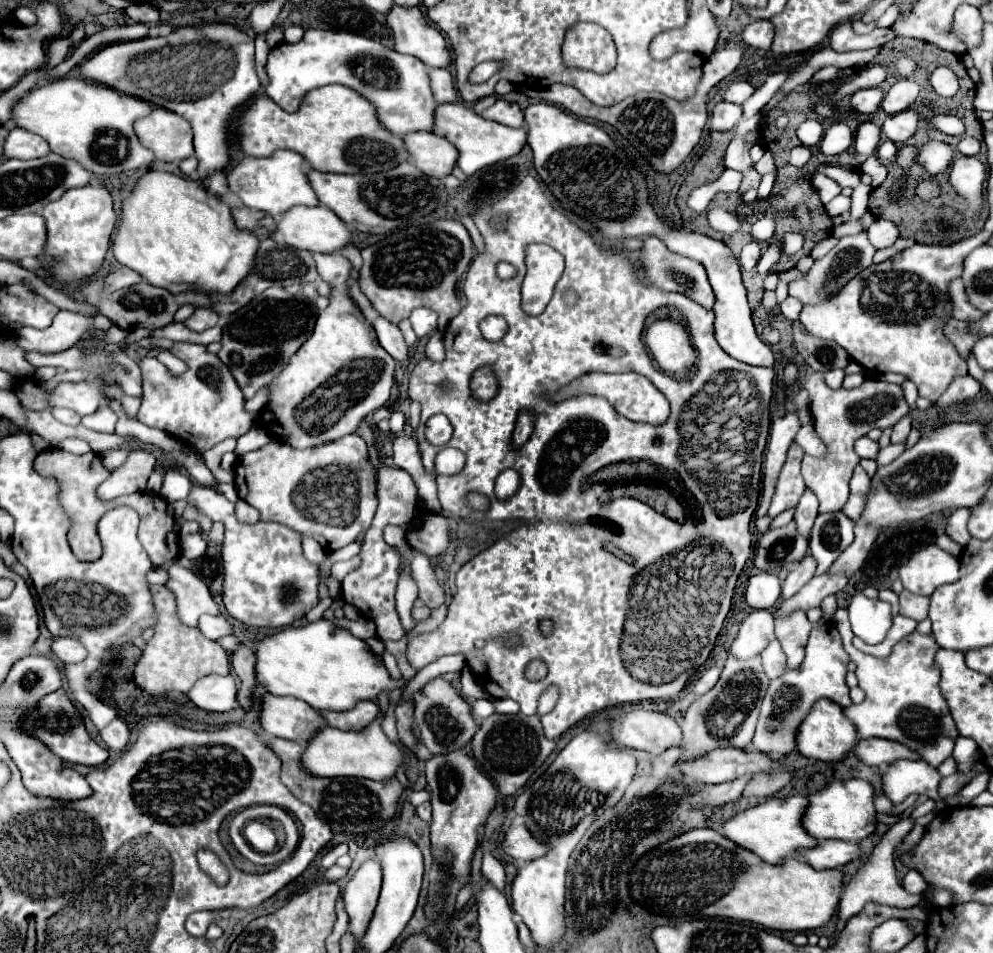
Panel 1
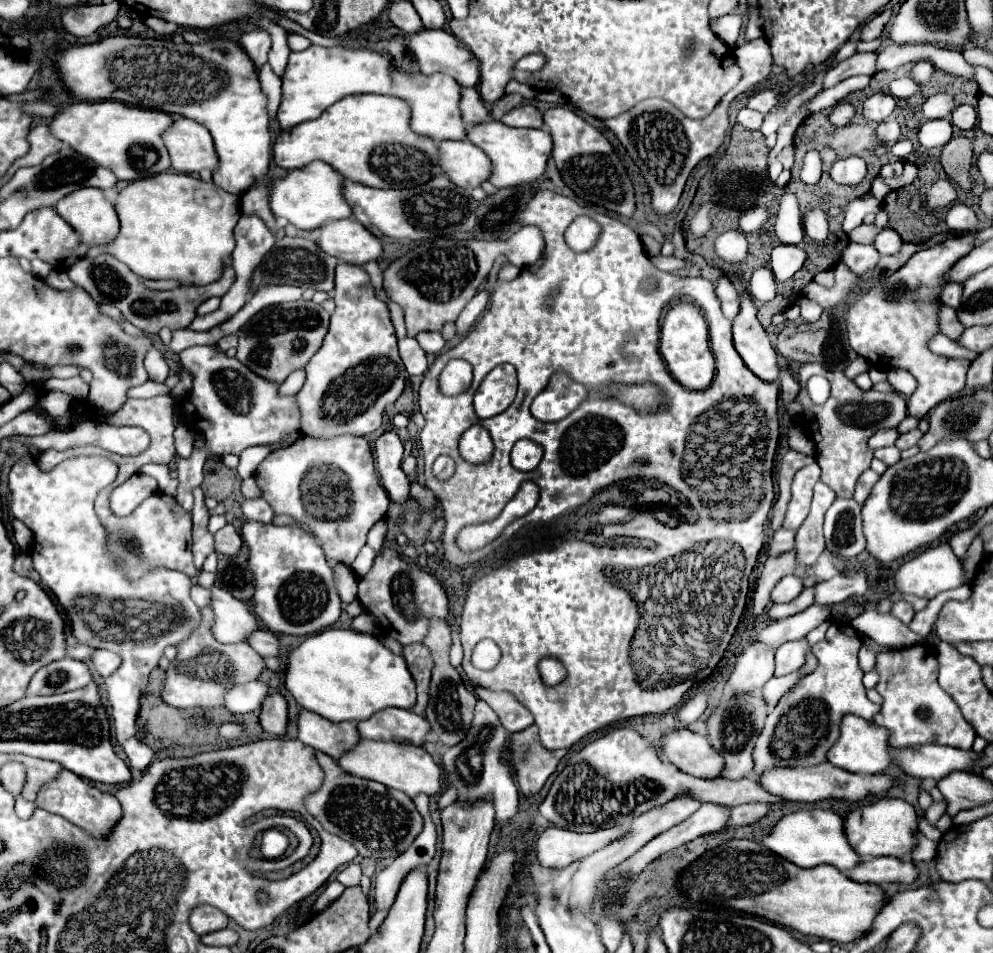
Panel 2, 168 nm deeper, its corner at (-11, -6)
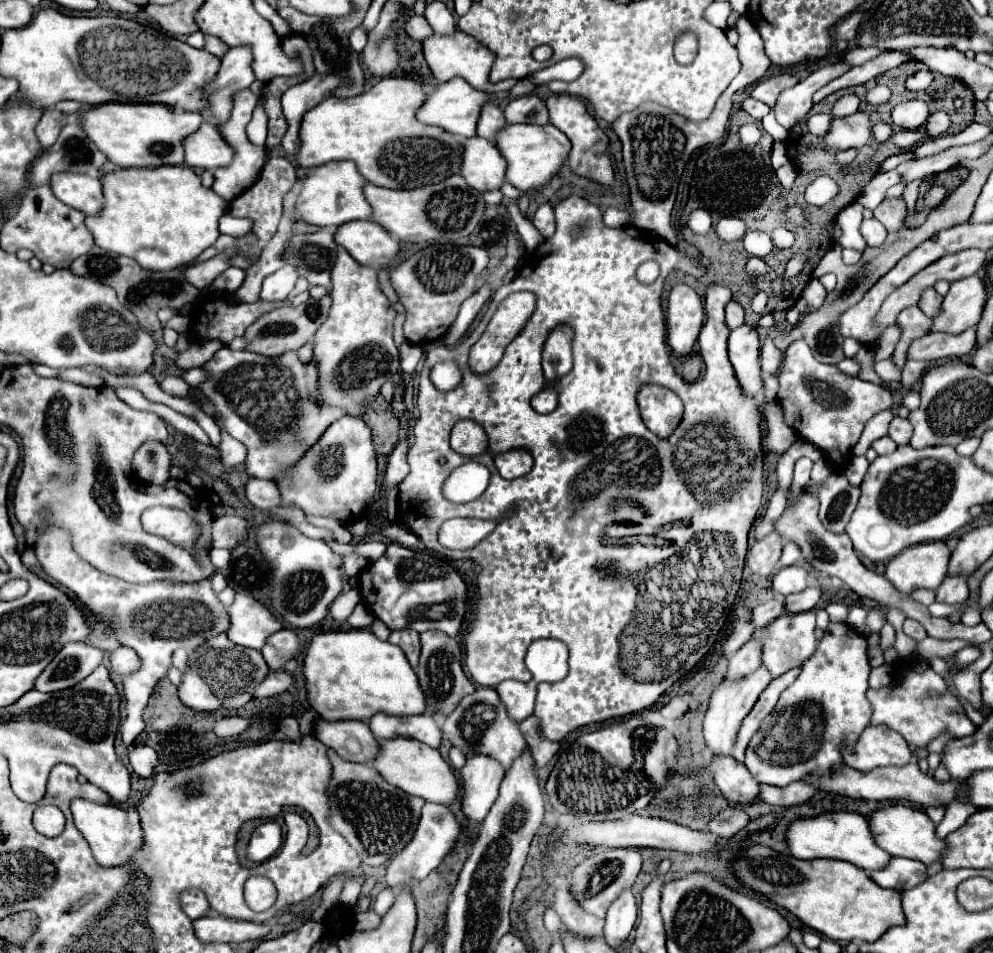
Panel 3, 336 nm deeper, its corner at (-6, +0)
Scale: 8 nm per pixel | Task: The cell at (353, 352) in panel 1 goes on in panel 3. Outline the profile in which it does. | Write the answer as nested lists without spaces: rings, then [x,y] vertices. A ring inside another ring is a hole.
[[[337,246],[337,262],[331,274],[331,312],[315,334],[315,356],[319,368],[319,402],[345,408],[351,416],[365,416],[367,402],[379,394],[383,382],[399,372],[399,352],[393,344],[395,308],[381,292],[377,270],[355,262],[343,246]]]

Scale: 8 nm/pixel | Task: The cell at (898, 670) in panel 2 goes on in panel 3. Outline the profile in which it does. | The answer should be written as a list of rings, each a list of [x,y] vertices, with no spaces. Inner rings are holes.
[[[927,668],[923,674],[919,674],[919,672],[909,672],[907,676],[899,674],[899,676],[895,676],[895,680],[889,686],[879,688],[879,690],[869,690],[867,698],[873,708],[871,726],[883,724],[883,726],[897,730],[909,742],[911,748],[927,746],[943,730],[953,732],[957,738],[971,736],[977,730],[977,726],[965,716],[959,702],[947,692],[943,678],[937,672],[933,672],[931,668]],[[929,690],[937,690],[941,694],[941,698],[931,700],[927,694]]]

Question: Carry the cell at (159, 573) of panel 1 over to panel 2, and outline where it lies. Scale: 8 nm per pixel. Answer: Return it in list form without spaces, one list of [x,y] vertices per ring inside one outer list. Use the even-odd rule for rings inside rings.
[[[192,584],[192,600],[194,600],[194,604],[196,604],[196,606],[200,606],[200,608],[208,606],[210,590],[206,590],[206,588],[198,586],[198,584]]]

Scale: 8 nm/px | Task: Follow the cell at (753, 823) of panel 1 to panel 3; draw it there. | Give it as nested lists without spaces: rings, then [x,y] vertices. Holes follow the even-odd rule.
[[[829,812],[815,818],[795,820],[787,830],[787,844],[795,858],[801,860],[815,860],[815,858],[831,858],[831,860],[843,860],[851,862],[867,872],[881,870],[887,866],[887,860],[891,860],[891,854],[887,854],[883,848],[879,848],[873,840],[869,820],[861,814],[853,812]]]

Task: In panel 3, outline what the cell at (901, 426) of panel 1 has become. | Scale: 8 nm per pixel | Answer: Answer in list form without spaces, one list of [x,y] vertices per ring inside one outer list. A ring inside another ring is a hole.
[[[895,416],[889,424],[889,436],[897,442],[897,444],[909,444],[913,434],[913,426],[909,420],[903,420],[899,416]]]

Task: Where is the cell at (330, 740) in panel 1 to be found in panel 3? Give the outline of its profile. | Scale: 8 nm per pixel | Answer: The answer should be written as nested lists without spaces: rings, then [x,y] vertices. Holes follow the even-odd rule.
[[[393,738],[393,740],[385,740],[381,744],[381,752],[379,756],[371,762],[371,766],[375,770],[379,770],[379,774],[383,774],[383,778],[405,790],[411,796],[419,796],[427,802],[437,802],[437,804],[451,804],[453,800],[459,798],[459,778],[455,774],[455,770],[451,768],[451,764],[447,764],[439,750],[431,748],[431,746],[423,746],[423,742],[415,742],[415,740],[407,740],[407,738]]]

